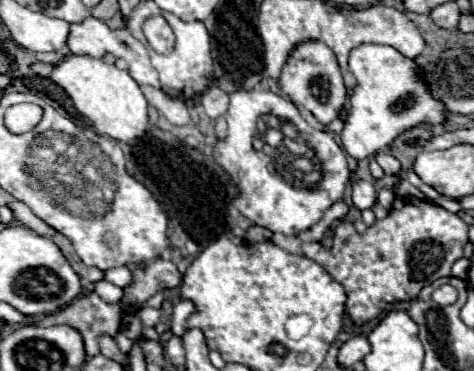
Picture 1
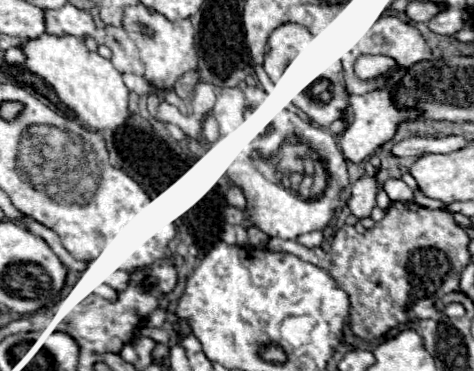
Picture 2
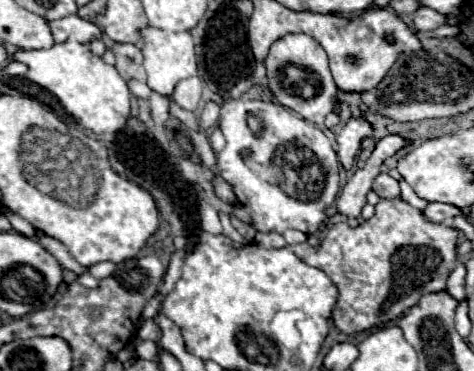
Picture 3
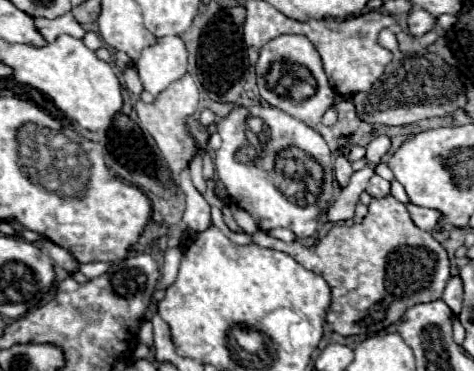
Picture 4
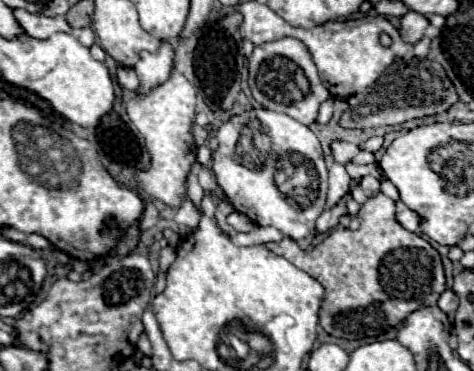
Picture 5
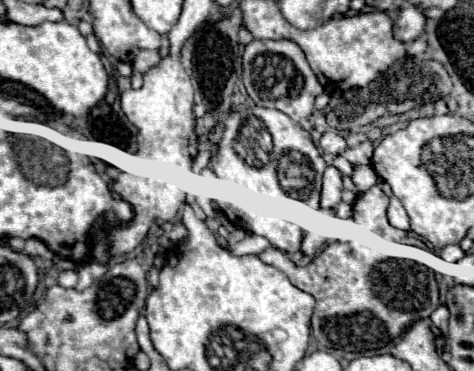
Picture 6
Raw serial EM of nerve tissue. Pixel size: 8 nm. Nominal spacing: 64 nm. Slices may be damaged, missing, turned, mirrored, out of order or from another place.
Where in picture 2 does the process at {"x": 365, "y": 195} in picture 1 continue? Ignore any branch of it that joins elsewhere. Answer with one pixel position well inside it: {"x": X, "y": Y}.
{"x": 363, "y": 198}

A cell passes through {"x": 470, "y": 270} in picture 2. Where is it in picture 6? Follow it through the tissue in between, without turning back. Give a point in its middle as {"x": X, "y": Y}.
{"x": 441, "y": 318}

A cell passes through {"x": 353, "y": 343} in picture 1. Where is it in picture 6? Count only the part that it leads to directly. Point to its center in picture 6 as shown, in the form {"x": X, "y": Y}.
{"x": 319, "y": 370}

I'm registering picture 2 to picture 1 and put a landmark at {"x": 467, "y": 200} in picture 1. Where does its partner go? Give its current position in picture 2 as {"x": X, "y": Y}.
{"x": 471, "y": 203}

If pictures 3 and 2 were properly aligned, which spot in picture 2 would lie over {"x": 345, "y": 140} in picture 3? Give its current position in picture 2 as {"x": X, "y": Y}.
{"x": 348, "y": 142}

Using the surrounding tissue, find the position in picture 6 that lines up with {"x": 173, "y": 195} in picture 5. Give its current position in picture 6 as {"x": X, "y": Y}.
{"x": 171, "y": 203}

